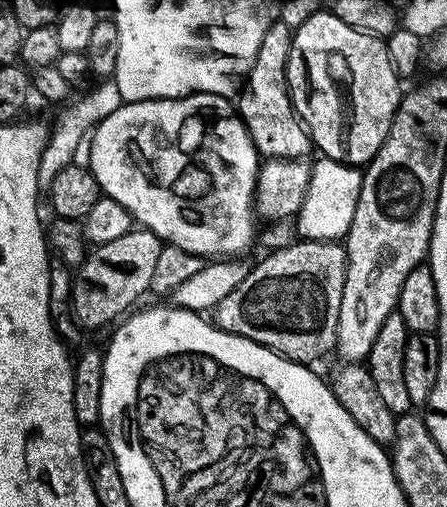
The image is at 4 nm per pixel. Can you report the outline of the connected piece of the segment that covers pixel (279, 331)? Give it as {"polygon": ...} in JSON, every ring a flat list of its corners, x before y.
{"polygon":[[304,239,299,242,270,252,257,267,253,266,242,285,238,285,234,293,222,297,222,301,214,308,214,322,226,333,234,333,258,345,269,347,272,351,280,352,285,359,312,365,315,364,315,359,322,358,336,346,338,309,342,309,348,253,345,244,340,241]]}

